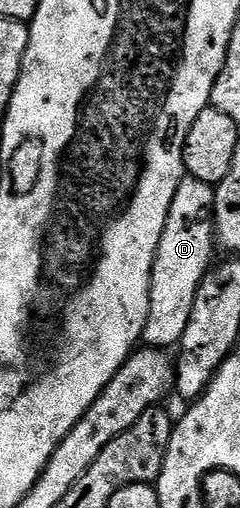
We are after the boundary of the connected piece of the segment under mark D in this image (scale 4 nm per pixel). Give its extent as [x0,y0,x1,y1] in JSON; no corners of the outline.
[142,176,216,350]

